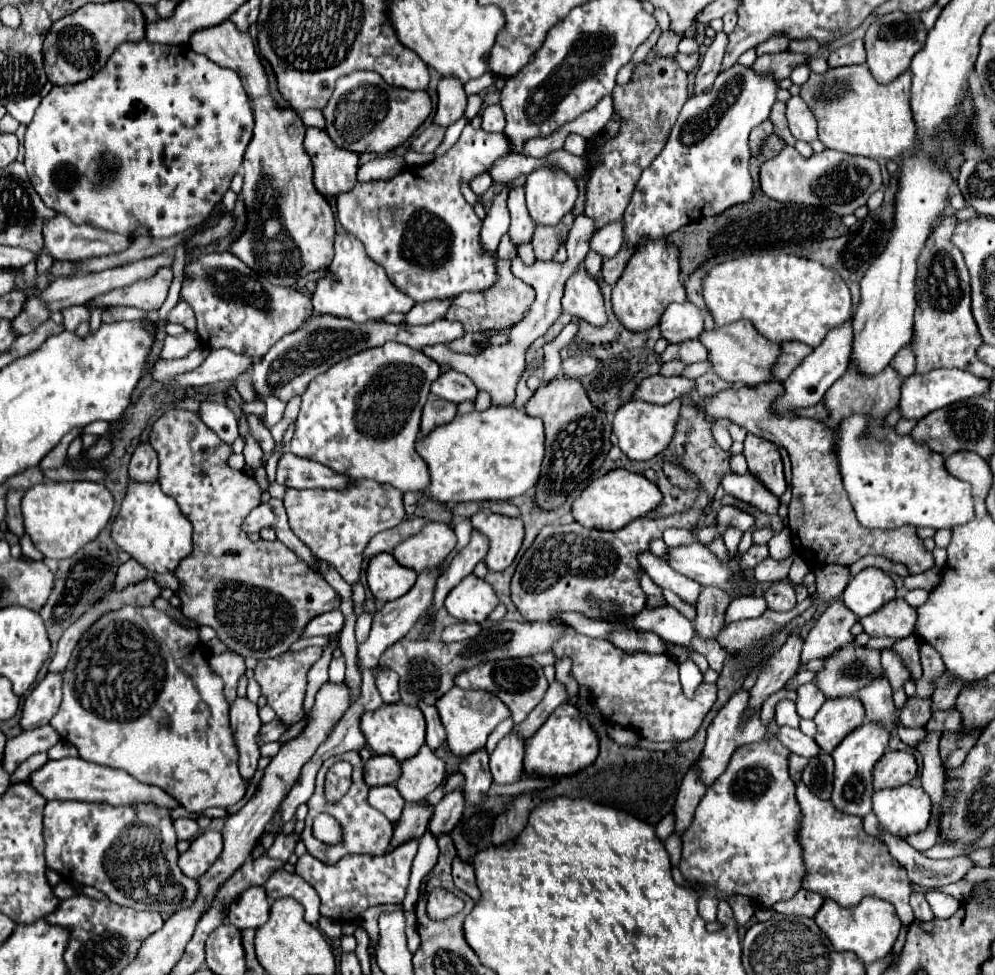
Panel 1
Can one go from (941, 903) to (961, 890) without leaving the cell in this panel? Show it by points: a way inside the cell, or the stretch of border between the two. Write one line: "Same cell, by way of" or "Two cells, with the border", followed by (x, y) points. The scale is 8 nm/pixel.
Two cells, with the border (935, 889), (938, 892), (944, 892), (944, 894), (949, 894), (950, 896), (953, 896), (961, 904)

